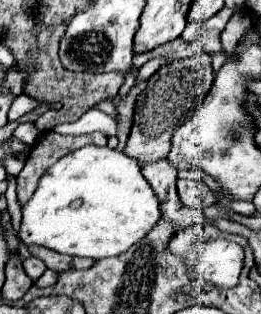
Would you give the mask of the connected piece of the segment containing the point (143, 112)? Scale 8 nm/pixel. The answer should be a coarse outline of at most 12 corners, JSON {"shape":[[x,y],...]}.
{"shape":[[205,50],[161,66],[137,96],[123,152],[155,162],[211,84]]}

